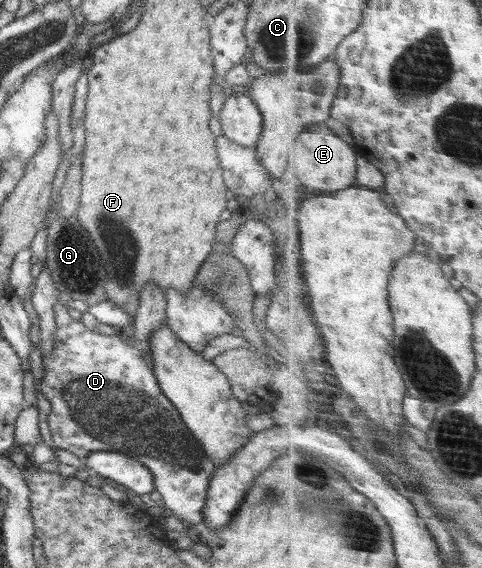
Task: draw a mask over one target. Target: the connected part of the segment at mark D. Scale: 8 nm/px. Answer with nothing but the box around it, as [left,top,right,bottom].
[35,300,217,524]

